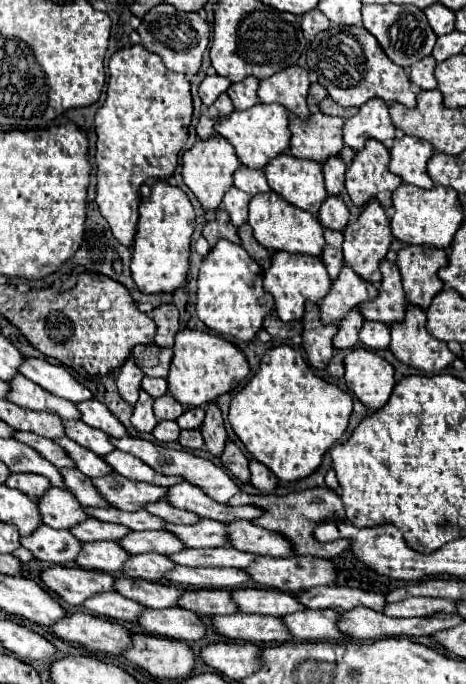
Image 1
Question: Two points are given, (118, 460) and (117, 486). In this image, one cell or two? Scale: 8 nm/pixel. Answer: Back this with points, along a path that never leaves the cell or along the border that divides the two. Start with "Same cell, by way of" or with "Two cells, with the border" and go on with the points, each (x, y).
Two cells, with the border (112, 470), (115, 470), (117, 473), (120, 473), (123, 477), (127, 477), (127, 479), (132, 479), (133, 481), (153, 483), (153, 485), (168, 488)

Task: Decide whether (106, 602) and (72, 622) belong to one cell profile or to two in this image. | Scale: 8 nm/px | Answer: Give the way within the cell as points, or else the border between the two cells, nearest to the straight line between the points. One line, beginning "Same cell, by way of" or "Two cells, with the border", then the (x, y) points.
Two cells, with the border (81, 608), (82, 610), (87, 610), (89, 613), (92, 613), (93, 615), (98, 615), (110, 620), (115, 620), (117, 622)

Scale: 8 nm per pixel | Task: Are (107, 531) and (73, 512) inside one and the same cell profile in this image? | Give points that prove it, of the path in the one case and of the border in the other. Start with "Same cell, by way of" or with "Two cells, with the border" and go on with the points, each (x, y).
Two cells, with the border (69, 530), (72, 529), (75, 525), (80, 525), (83, 521), (85, 521), (85, 519), (88, 518)

